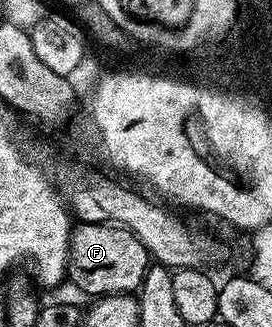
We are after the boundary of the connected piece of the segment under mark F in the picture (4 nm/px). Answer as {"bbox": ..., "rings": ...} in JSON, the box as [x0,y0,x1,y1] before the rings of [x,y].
{"bbox":[67,223,149,297],"rings":[[[80,223],[72,230],[67,276],[70,283],[91,297],[137,292],[149,266],[148,250],[126,227]]]}

